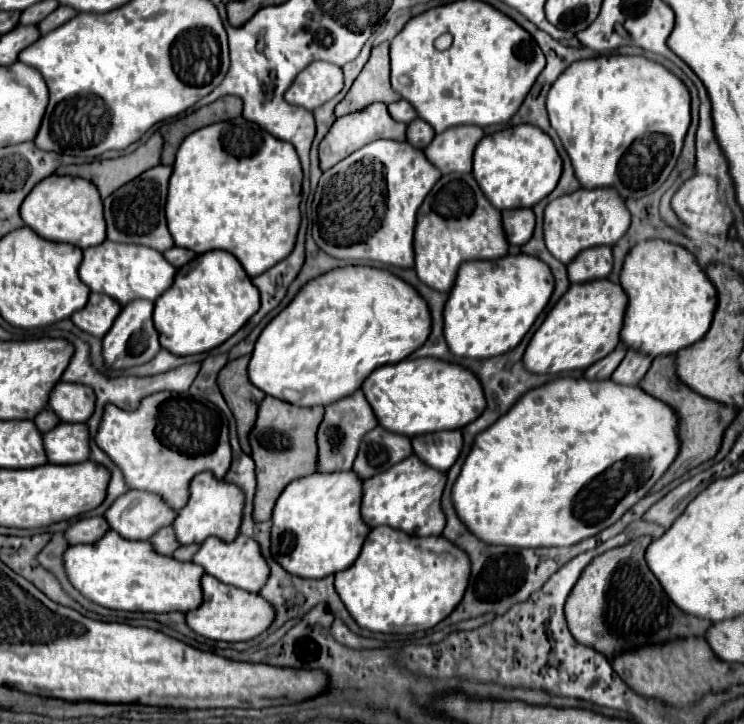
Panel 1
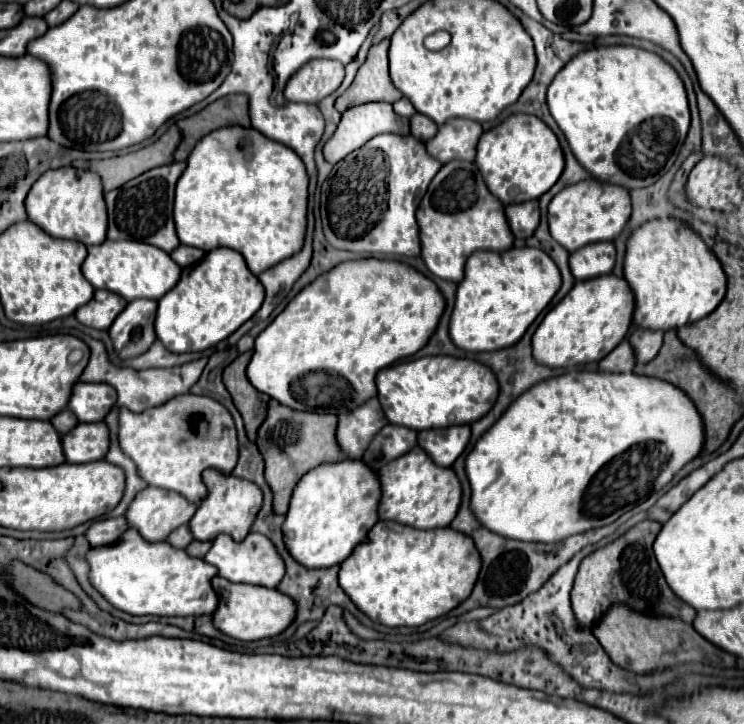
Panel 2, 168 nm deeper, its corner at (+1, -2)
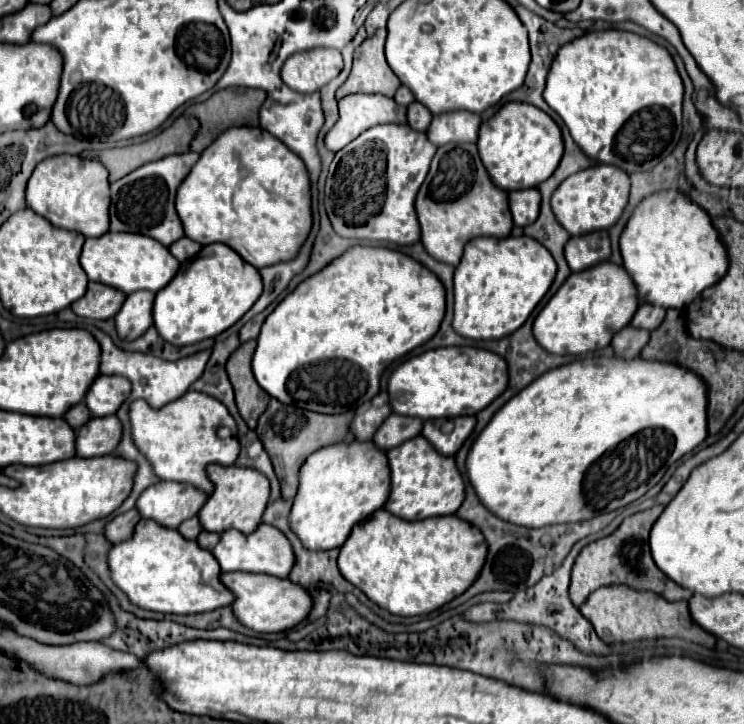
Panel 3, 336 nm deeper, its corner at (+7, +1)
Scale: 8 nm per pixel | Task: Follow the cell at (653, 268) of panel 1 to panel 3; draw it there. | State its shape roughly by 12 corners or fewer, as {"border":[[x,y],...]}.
{"border":[[645,197],[621,233],[639,299],[681,309],[727,273],[705,209]]}

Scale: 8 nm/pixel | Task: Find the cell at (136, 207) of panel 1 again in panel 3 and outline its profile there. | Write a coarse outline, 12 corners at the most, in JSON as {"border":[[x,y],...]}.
{"border":[[199,153],[111,183],[111,231],[181,239],[175,195]]}

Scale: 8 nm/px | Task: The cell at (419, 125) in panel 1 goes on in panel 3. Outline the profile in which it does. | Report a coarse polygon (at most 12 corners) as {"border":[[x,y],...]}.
{"border":[[419,101],[407,111],[409,125],[415,131],[425,131],[433,113]]}

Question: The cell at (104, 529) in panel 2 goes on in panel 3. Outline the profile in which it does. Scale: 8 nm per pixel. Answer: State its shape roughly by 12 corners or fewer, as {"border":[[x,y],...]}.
{"border":[[137,509],[117,515],[105,527],[111,543],[131,539],[141,515]]}

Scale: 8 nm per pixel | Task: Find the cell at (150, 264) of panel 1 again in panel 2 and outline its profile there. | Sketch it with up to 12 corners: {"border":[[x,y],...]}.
{"border":[[135,240],[89,246],[93,288],[159,300],[181,268]]}

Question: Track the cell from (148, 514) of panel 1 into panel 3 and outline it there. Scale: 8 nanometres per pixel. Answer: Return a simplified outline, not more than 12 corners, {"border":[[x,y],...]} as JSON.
{"border":[[159,481],[141,493],[141,517],[177,529],[207,495]]}

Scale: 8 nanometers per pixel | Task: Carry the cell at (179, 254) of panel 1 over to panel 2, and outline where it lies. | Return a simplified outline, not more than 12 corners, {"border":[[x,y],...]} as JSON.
{"border":[[179,246],[171,258],[179,266],[191,266],[203,258],[203,250]]}

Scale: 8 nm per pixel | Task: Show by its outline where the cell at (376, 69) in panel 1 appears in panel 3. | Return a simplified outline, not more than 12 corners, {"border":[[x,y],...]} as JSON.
{"border":[[385,29],[355,51],[351,93],[393,97],[401,81],[385,61]]}

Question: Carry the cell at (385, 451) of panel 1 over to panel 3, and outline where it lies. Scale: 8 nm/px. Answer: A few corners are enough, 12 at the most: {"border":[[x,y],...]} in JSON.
{"border":[[393,413],[373,443],[381,449],[419,435],[423,419]]}

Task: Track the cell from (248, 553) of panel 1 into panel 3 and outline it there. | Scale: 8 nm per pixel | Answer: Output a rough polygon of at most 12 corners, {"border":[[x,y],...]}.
{"border":[[261,523],[227,529],[213,549],[223,571],[287,577],[289,539]]}

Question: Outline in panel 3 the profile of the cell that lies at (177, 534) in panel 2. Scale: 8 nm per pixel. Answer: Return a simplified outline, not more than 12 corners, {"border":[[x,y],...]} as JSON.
{"border":[[191,517],[179,525],[185,539],[197,539],[203,531],[199,517]]}

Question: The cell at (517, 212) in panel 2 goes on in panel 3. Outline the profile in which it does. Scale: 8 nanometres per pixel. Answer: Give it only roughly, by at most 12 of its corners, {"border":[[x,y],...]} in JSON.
{"border":[[535,187],[509,193],[515,225],[537,219],[541,193]]}

